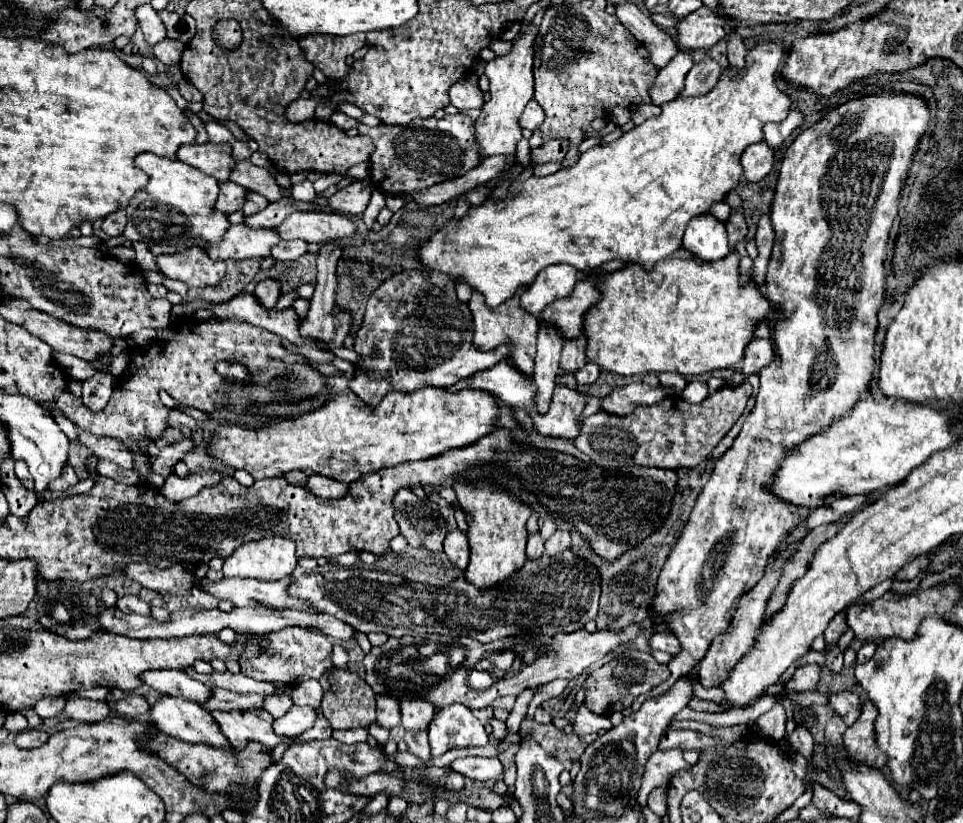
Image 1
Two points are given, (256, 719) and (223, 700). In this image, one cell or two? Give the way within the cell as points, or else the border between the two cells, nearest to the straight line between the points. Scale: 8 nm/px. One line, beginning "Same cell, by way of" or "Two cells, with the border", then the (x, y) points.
Two cells, with the border (211, 713), (215, 710), (228, 712), (233, 710), (243, 711), (253, 708), (263, 708)

